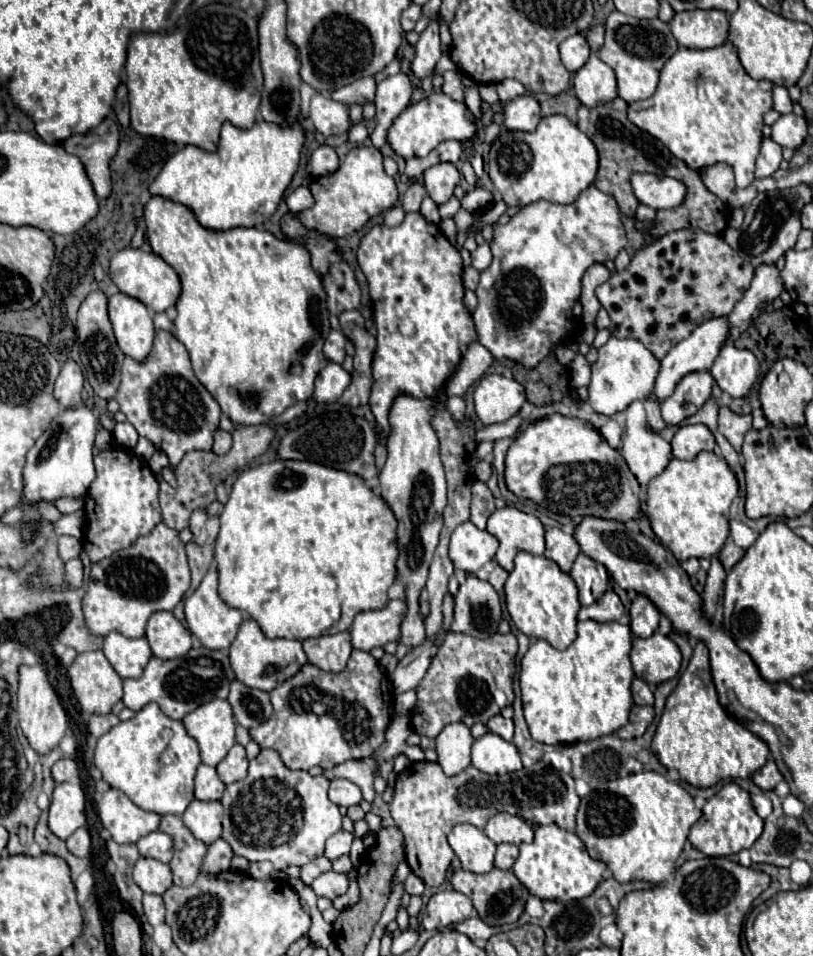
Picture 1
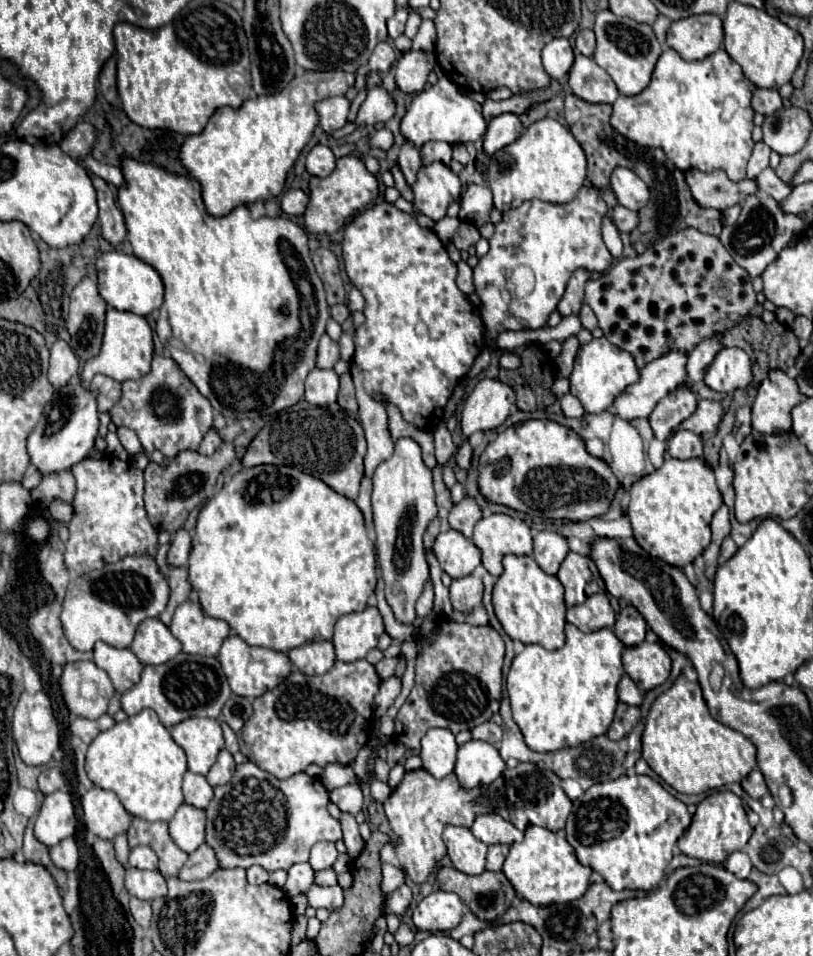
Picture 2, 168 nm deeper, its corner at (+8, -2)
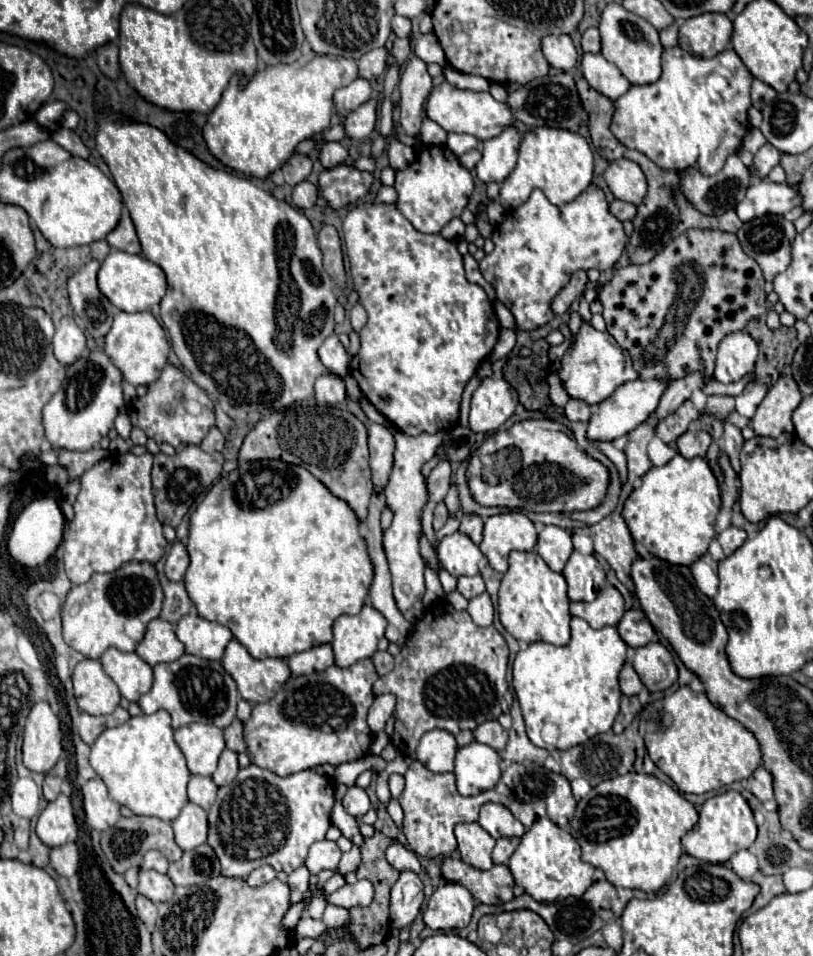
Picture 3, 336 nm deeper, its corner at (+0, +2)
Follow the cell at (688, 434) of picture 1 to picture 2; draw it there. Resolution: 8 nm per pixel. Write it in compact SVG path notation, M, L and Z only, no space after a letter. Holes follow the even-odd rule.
M675 431L667 439L667 451L675 459L703 457L703 443L701 443L701 437L691 431Z

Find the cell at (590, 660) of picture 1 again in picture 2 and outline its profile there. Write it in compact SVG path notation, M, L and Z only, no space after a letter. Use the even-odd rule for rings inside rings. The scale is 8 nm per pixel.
M567 623L567 643L563 649L547 651L541 645L525 645L523 653L515 655L507 675L507 693L513 719L519 725L529 749L537 753L549 753L563 747L577 747L593 737L607 733L617 707L617 683L623 675L621 653L623 643L611 629L583 633L575 625Z

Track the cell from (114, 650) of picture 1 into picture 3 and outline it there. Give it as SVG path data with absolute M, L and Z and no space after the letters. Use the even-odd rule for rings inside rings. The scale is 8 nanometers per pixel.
M109 647L101 655L101 663L105 673L119 687L119 693L129 701L137 701L143 693L151 689L153 669L135 651L125 653L115 647Z

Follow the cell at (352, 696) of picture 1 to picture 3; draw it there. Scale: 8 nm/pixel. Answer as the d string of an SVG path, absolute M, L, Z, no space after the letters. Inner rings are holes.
M371 659L357 661L355 665L345 669L341 669L339 665L331 665L321 673L311 673L301 677L291 675L289 681L285 681L285 685L269 701L257 703L253 707L251 719L245 723L245 743L251 763L259 765L261 769L269 769L277 775L293 775L325 763L337 767L341 763L367 755L373 735L365 717L375 699L373 683L377 679L379 675Z

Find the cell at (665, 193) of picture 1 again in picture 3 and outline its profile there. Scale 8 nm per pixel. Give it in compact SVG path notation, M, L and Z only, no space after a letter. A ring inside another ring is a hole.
M617 159L609 163L605 171L605 181L615 195L615 199L639 205L647 193L647 181L641 167L629 159Z

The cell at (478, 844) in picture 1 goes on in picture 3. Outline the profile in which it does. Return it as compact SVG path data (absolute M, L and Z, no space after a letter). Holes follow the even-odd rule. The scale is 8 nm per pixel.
M459 823L455 827L455 837L459 843L461 859L475 869L491 869L491 851L495 839L479 823Z

